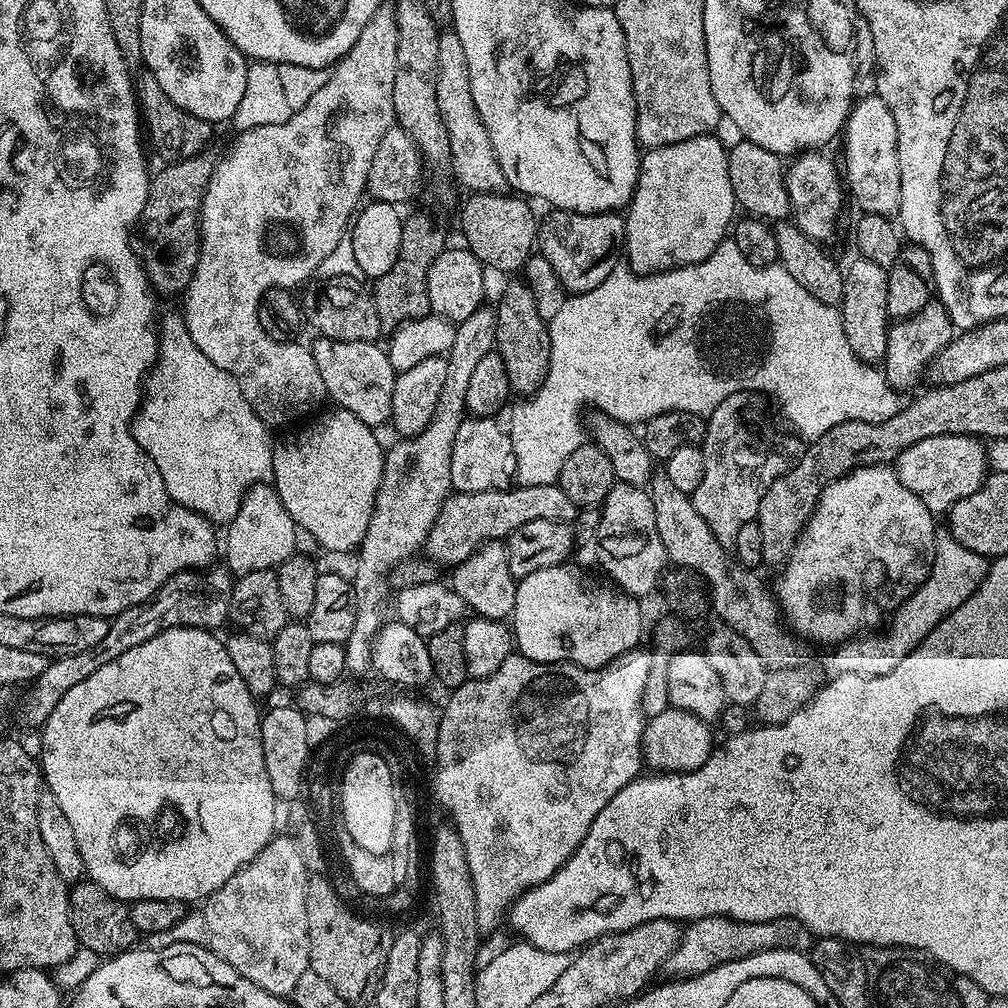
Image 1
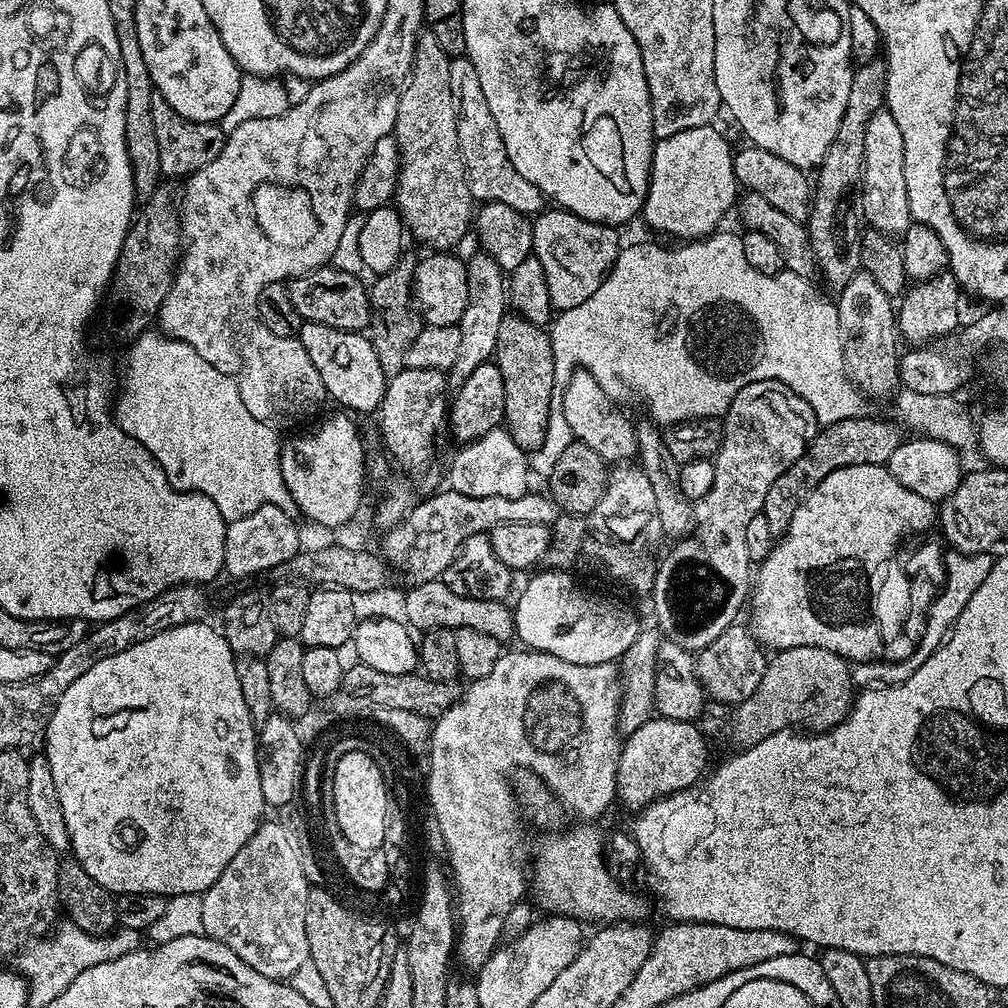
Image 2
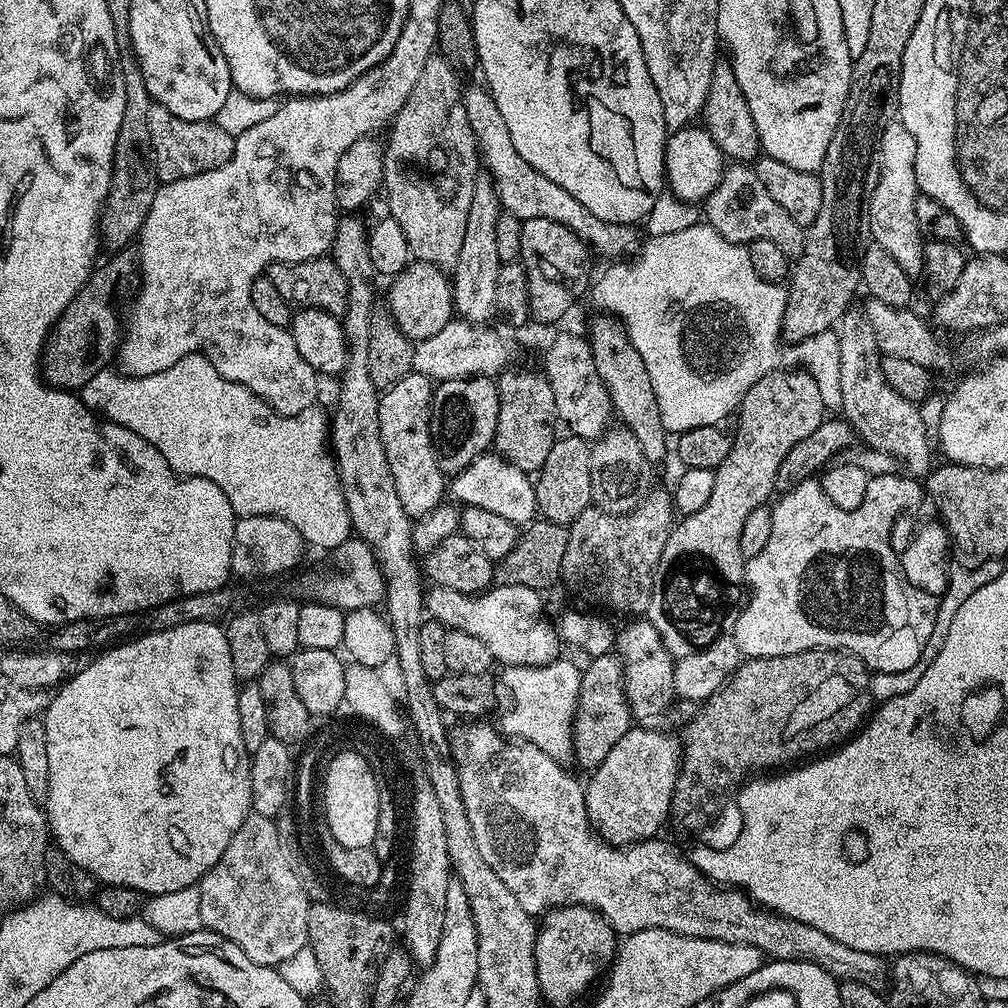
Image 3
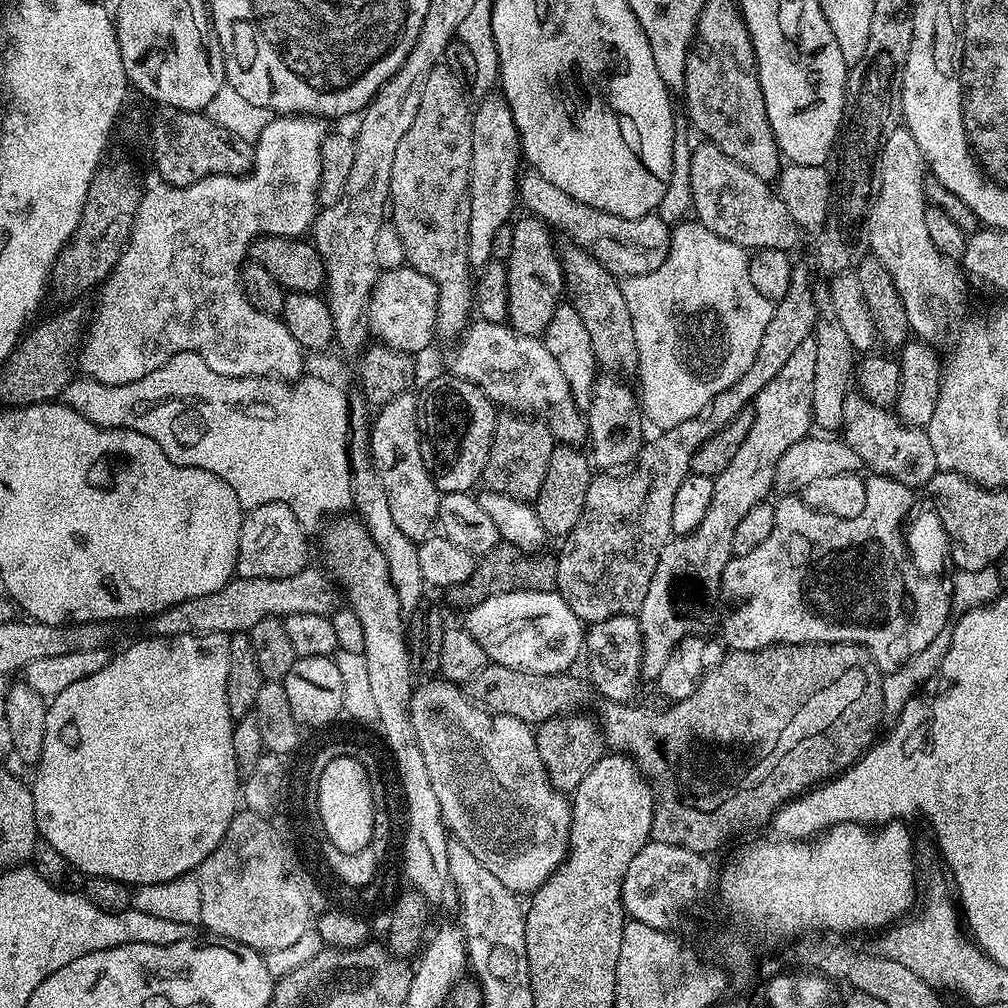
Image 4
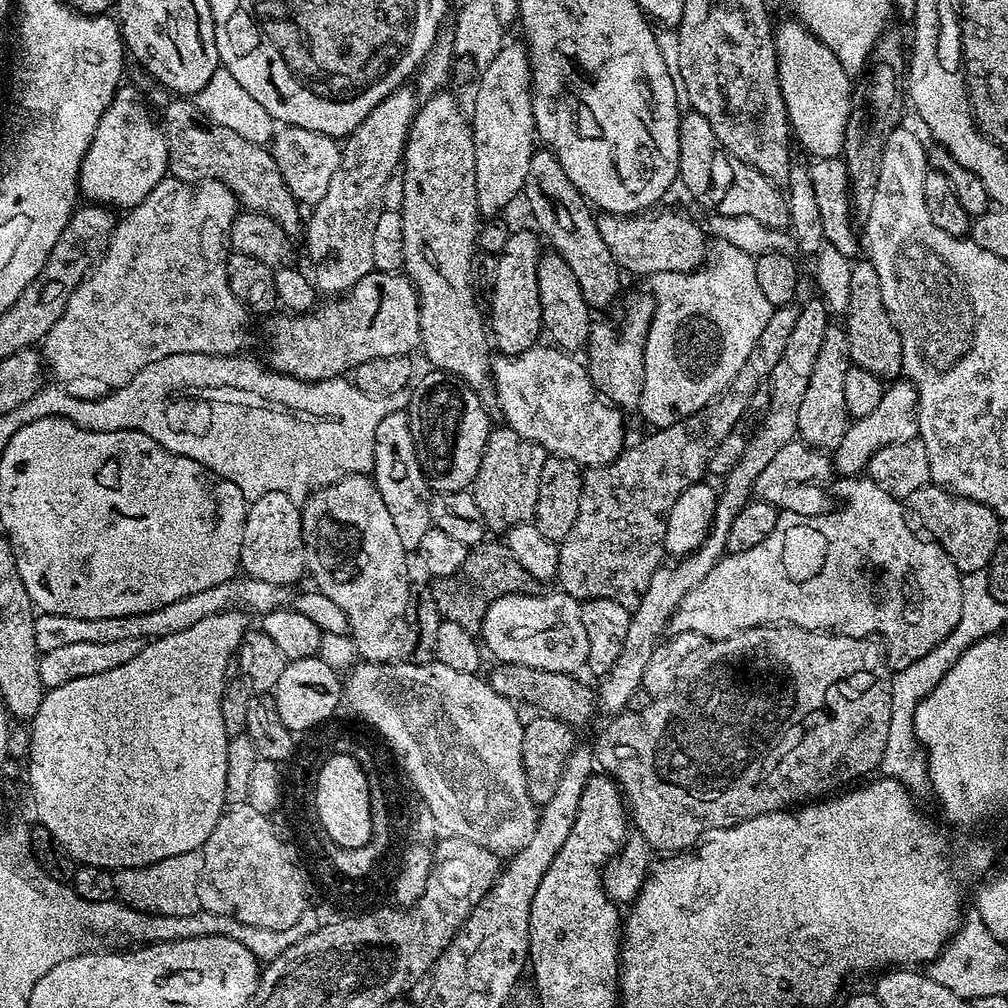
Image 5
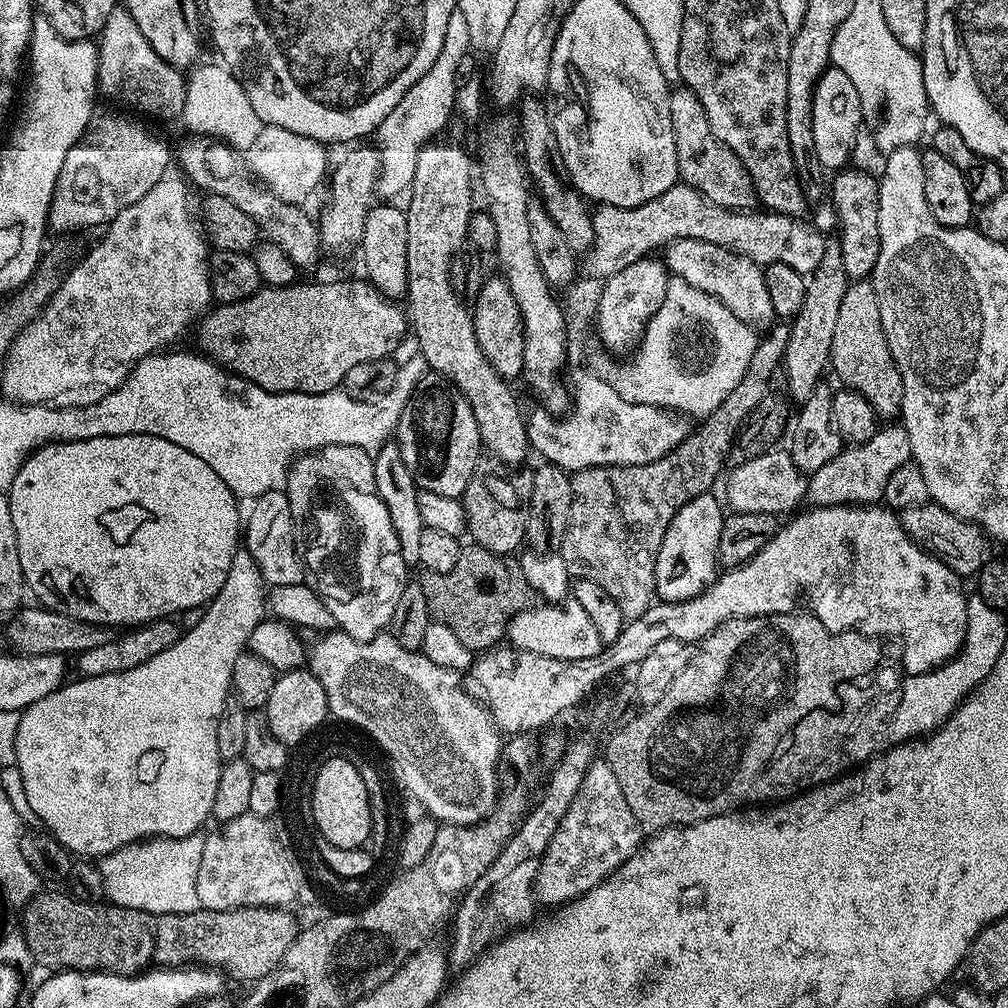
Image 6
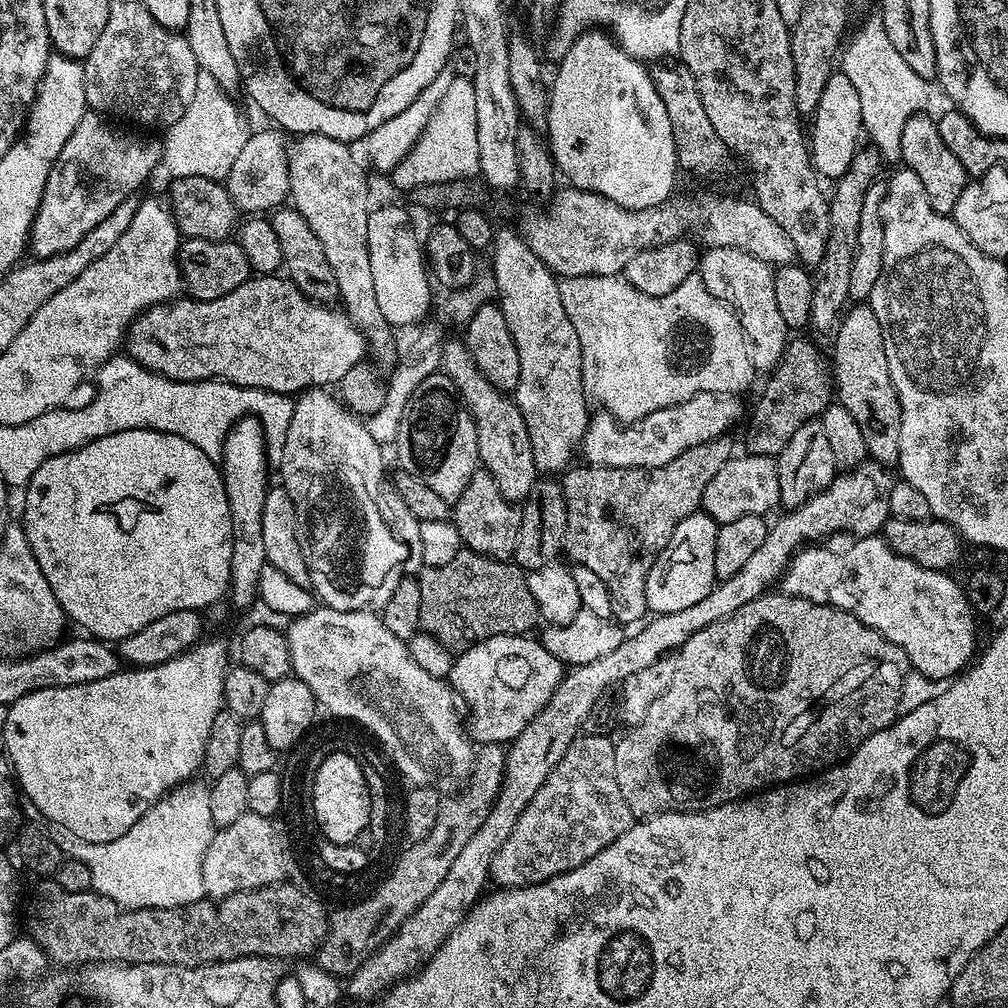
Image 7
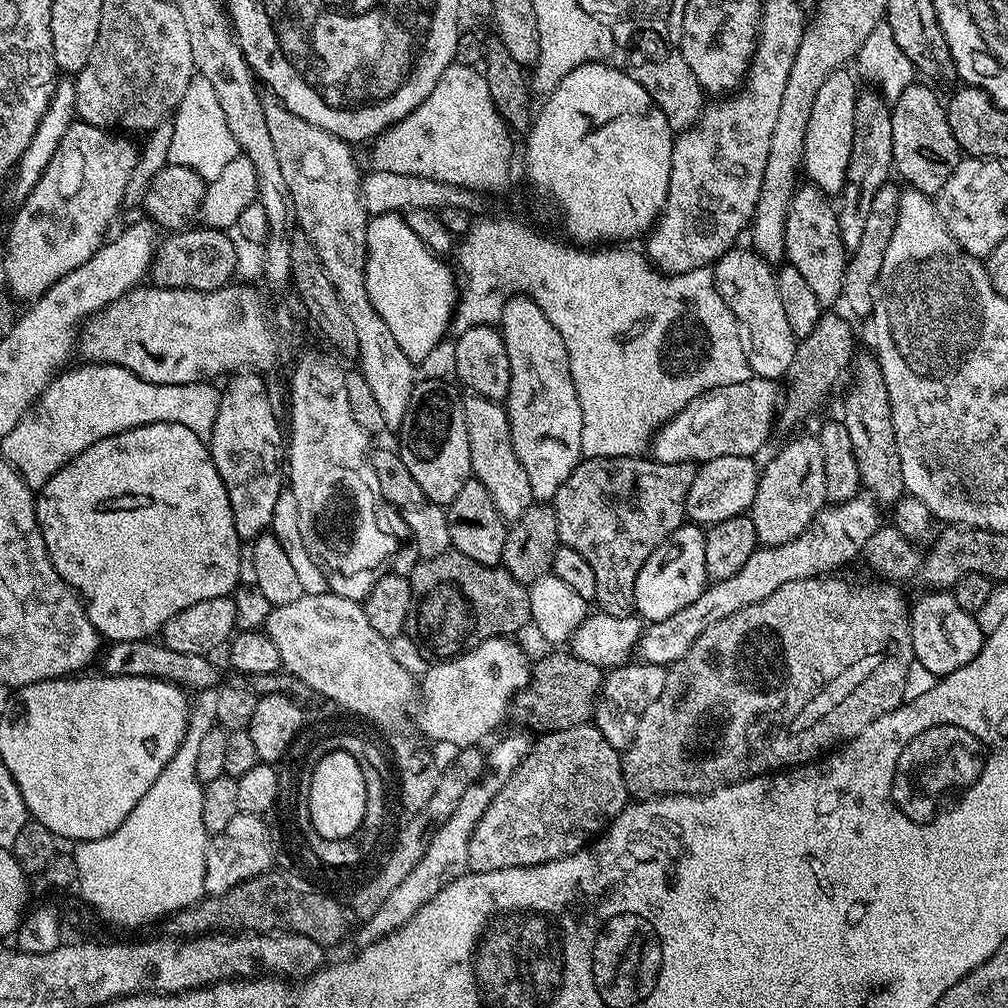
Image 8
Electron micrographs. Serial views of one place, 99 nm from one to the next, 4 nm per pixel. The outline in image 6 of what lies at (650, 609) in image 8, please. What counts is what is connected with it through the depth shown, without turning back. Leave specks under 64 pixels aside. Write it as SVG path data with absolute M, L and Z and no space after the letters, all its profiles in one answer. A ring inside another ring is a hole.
M707 492L686 502L686 506L674 514L666 530L666 538L662 538L662 550L658 550L654 566L654 582L657 597L663 603L686 602L702 594L718 575L716 551L726 512L722 504L720 509L720 504L714 497L712 492Z

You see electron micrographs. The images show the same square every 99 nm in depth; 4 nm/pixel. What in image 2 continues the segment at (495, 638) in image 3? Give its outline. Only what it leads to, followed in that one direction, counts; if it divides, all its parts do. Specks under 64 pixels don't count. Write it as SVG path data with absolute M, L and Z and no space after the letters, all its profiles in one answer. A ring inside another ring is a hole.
M443 579L418 584L409 587L407 591L408 597L404 600L402 616L413 629L420 628L421 633L435 628L469 628L482 630L482 634L490 634L490 638L498 638L502 642L513 639L514 612L507 603L498 600L462 598L462 594L454 594L454 590L450 590L450 586L446 586Z

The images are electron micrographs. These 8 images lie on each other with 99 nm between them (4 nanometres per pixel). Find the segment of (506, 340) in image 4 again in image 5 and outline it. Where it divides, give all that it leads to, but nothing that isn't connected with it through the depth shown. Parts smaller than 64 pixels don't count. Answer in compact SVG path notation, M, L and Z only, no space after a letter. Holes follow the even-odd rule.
M537 346L526 350L525 352L519 352L517 356L506 356L503 354L497 355L492 360L492 386L496 390L496 403L495 407L500 408L500 412L504 415L503 423L514 429L518 434L522 434L522 438L534 441L538 446L542 446L549 454L553 456L561 456L562 458L570 458L576 464L581 466L587 466L588 468L596 468L599 464L609 464L614 462L614 458L618 458L620 453L624 451L626 447L626 441L624 441L624 416L625 413L621 409L605 402L600 393L597 392L596 387L592 384L592 379L588 376L588 369L583 363L580 364L576 361L575 355L569 354L555 346Z

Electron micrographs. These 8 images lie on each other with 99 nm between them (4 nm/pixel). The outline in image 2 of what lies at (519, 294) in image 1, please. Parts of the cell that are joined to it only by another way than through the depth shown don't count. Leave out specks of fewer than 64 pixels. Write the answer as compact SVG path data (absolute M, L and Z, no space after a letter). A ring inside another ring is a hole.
M505 314L502 326L498 326L494 362L502 370L504 424L508 433L520 448L535 450L544 440L548 415L554 410L552 392L557 391L551 335L541 325L526 322L526 318Z

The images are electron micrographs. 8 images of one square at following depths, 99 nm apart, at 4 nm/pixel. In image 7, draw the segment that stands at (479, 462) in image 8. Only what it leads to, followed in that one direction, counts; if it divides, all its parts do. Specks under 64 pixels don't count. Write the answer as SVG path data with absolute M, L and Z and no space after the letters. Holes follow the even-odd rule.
M463 339L443 341L440 348L440 368L443 375L454 382L460 401L464 403L476 427L476 441L480 464L494 478L502 498L513 502L522 502L530 494L534 482L538 479L534 450L530 446L530 434L526 430L526 422L518 410L515 399L509 393L498 390L478 370L470 350Z

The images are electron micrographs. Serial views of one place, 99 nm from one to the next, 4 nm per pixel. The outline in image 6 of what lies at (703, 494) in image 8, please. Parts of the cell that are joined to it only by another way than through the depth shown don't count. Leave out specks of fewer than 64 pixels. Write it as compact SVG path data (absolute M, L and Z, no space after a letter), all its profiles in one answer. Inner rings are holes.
M769 450L760 456L750 458L746 462L735 465L727 473L728 476L728 504L732 512L761 512L779 517L780 512L791 513L801 507L802 501L808 494L808 481L805 473L798 466L794 466L791 451L776 452Z

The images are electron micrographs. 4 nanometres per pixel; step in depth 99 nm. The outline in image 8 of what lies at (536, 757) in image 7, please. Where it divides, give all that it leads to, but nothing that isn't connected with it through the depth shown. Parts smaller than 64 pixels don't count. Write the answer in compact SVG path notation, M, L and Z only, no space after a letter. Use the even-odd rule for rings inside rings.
M858 494L841 504L828 504L820 513L790 542L782 542L778 546L757 547L754 554L742 565L738 574L725 580L709 583L690 606L678 610L671 618L662 618L662 622L648 624L640 633L638 656L645 664L662 664L670 666L707 628L714 622L722 622L722 618L730 618L737 610L746 606L754 606L754 602L762 602L762 598L770 598L778 586L786 586L786 582L811 580L835 573L835 568L848 564L851 560L861 559L866 541L874 535L874 530L882 527L881 509L875 500L867 494ZM516 731L520 732L512 732L509 736L502 737L492 749L490 747L487 749L484 775L475 780L460 795L458 806L450 814L450 818L446 818L443 824L431 833L424 857L421 858L414 870L411 870L407 883L399 888L399 892L396 892L386 904L384 904L384 900L380 900L380 904L376 904L376 908L372 908L372 922L366 928L362 928L368 942L362 948L358 948L356 952L352 952L348 958L323 958L321 969L325 972L333 972L339 967L347 966L347 964L356 964L356 961L360 960L360 956L364 956L372 948L382 947L385 938L390 933L401 928L410 917L416 915L418 909L431 896L438 894L448 881L456 879L468 868L468 843L472 837L474 826L478 826L478 822L482 818L482 814L486 814L490 802L500 793L502 786L506 786L506 782L520 767L524 757L531 753L534 743L533 737L528 737L531 735L527 731Z

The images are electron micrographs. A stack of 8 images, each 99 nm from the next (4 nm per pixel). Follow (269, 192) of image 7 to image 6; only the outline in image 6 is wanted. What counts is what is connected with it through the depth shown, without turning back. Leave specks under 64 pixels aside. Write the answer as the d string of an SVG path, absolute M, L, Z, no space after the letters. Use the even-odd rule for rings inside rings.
M265 124L258 138L254 138L250 149L250 167L253 176L265 184L282 202L307 205L307 200L316 192L320 183L325 183L330 172L328 164L329 149L314 138L294 134L294 130L282 130L282 126ZM324 180L324 181L323 181Z

